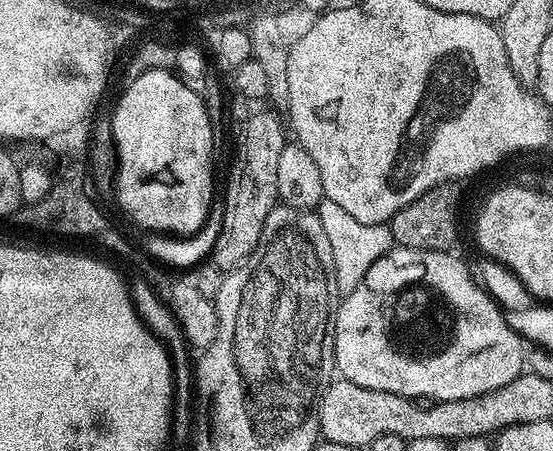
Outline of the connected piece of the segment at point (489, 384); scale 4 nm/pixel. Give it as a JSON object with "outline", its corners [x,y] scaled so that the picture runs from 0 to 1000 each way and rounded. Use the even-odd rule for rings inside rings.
{"outline":[[[812,557],[803,559],[778,559],[778,572],[788,572],[788,581],[796,581],[799,572],[799,594],[796,590],[781,590],[774,603],[778,612],[785,612],[781,630],[788,630],[785,639],[792,639],[799,652],[807,652],[810,670],[817,674],[817,701],[785,701],[785,710],[774,714],[763,714],[767,701],[741,701],[741,670],[738,670],[738,656],[723,656],[723,683],[716,683],[716,705],[709,714],[698,714],[698,687],[691,687],[691,665],[684,661],[684,652],[676,647],[665,647],[665,634],[644,634],[644,643],[624,650],[617,659],[615,672],[611,676],[611,694],[604,707],[604,814],[615,827],[617,840],[637,847],[644,856],[658,856],[665,865],[694,865],[702,874],[723,874],[725,878],[738,878],[743,882],[754,882],[765,878],[767,882],[781,882],[787,891],[796,887],[830,887],[832,882],[861,882],[868,874],[882,874],[882,865],[904,865],[904,856],[919,856],[919,847],[926,847],[933,836],[946,831],[946,798],[948,798],[948,776],[944,747],[933,741],[933,732],[926,732],[926,723],[919,723],[915,712],[915,692],[902,681],[902,674],[892,665],[892,661],[870,636],[864,621],[859,619],[857,610],[850,605],[850,585],[844,579],[835,579],[832,570],[819,568]],[[731,692],[734,692],[734,718],[723,727],[720,714],[731,710]]]}

